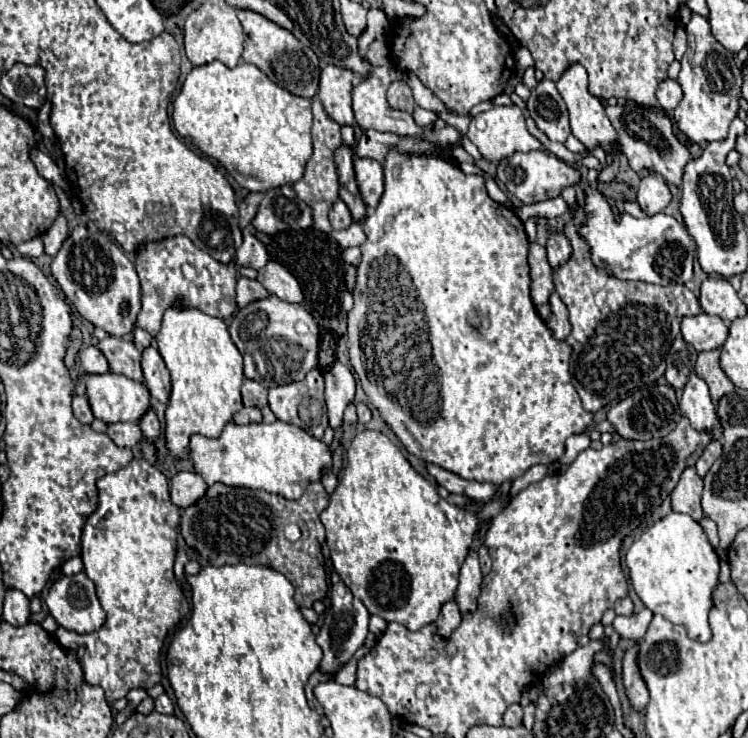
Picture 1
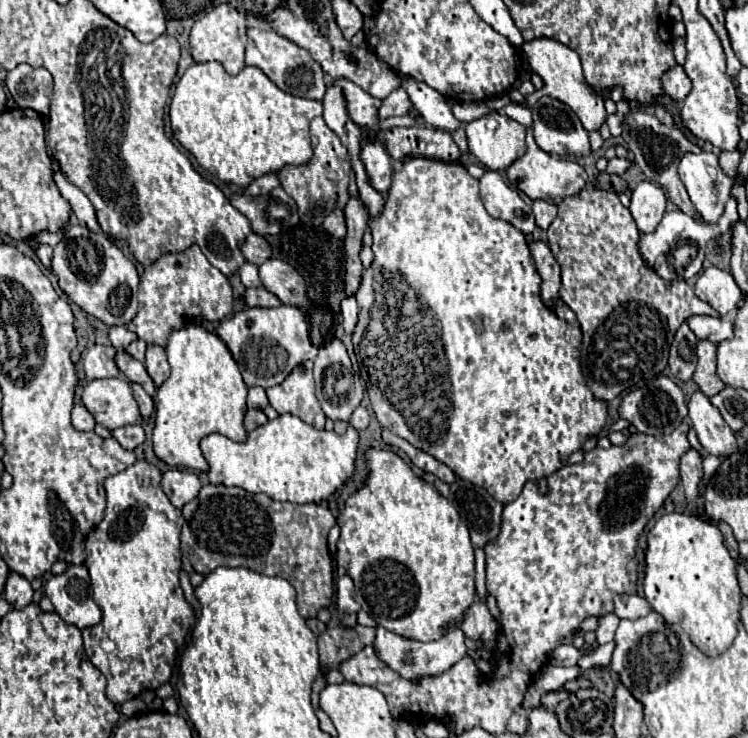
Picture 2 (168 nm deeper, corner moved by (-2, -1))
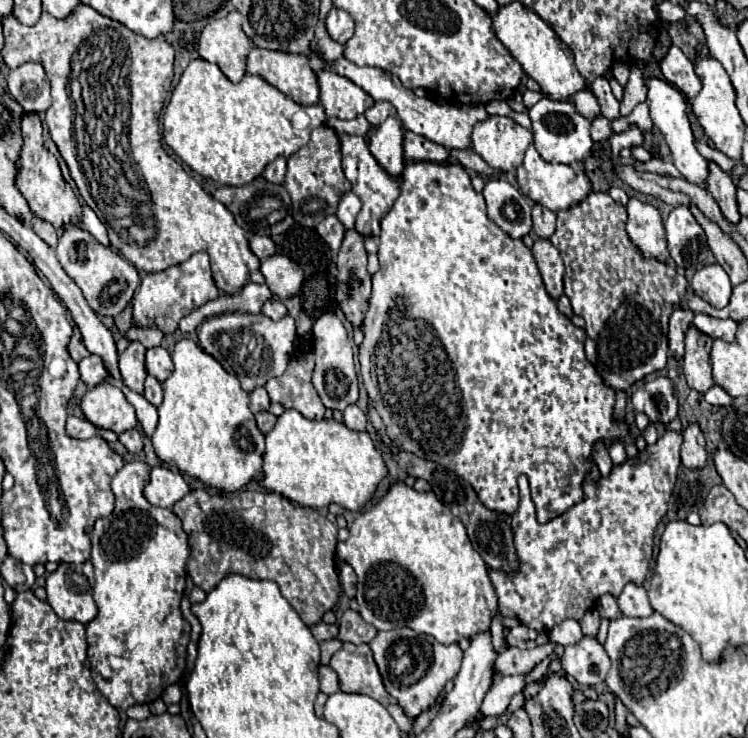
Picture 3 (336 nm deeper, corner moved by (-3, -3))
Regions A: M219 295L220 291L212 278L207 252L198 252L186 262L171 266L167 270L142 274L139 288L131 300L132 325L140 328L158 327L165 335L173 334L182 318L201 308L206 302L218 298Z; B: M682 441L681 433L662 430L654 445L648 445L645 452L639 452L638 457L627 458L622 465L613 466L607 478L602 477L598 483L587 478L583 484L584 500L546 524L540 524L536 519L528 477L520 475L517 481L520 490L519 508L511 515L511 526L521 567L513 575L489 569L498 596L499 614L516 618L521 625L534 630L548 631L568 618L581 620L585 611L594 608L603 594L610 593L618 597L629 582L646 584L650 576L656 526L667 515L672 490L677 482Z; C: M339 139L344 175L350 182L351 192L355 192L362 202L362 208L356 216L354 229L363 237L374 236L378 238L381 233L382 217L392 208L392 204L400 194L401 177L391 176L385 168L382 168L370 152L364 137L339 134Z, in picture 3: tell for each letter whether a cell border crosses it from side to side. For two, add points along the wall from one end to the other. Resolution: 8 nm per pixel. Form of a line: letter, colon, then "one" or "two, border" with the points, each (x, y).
A: one
B: one
C: one

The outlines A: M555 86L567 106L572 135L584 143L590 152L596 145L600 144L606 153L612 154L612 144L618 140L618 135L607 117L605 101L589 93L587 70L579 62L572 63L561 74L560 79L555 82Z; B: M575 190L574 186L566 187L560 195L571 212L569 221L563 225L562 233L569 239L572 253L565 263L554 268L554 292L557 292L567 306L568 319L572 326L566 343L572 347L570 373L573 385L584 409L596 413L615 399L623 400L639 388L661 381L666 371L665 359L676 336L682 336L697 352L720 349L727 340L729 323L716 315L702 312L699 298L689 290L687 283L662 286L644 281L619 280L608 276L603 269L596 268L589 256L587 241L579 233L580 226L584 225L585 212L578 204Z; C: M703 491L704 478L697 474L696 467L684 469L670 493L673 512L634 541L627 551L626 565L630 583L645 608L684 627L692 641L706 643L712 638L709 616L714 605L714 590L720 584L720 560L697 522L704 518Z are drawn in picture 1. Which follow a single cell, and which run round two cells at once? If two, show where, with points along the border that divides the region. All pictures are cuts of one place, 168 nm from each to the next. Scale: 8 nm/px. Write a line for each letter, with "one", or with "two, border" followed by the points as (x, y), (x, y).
A: one
B: two, border (702, 312), (686, 315), (680, 321), (680, 335)
C: two, border (673, 511), (685, 512), (696, 521)

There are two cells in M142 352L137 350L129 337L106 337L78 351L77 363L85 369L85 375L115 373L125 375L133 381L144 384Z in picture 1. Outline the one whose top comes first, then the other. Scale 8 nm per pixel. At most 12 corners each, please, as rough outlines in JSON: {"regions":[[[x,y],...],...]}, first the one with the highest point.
{"regions":[[[129,337],[97,340],[111,373],[144,384],[142,352]],[[93,342],[80,348],[77,363],[85,375],[110,371],[105,355]]]}

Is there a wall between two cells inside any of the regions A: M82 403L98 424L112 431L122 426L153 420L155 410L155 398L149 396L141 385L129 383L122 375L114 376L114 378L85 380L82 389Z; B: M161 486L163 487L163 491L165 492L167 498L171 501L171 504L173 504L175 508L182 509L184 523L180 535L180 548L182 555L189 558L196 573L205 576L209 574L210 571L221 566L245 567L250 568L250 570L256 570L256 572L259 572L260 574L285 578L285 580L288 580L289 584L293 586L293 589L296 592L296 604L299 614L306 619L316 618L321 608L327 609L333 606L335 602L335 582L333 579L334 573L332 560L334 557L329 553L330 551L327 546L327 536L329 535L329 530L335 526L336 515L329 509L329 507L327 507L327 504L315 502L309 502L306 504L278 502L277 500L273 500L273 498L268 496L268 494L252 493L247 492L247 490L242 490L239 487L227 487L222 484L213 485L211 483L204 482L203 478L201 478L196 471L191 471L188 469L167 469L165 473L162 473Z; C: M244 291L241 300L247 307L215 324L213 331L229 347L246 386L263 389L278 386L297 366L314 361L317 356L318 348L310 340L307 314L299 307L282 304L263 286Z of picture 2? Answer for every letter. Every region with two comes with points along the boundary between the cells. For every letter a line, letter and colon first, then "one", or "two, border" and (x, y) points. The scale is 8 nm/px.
A: two, border (131, 383), (132, 396), (143, 421)
B: two, border (203, 481), (198, 493), (182, 509)
C: two, border (281, 302), (274, 307), (247, 307)

